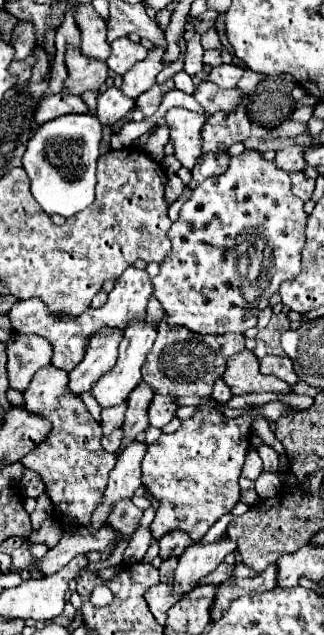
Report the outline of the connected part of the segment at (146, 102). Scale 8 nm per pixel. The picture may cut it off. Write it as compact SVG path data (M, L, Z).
M168 79L164 85L150 87L148 91L144 91L144 95L140 95L140 99L136 99L136 107L142 109L144 117L154 115L156 109L158 109L158 105L160 105L160 101L162 101L162 91L166 93L170 89L174 89L174 81L172 79Z

